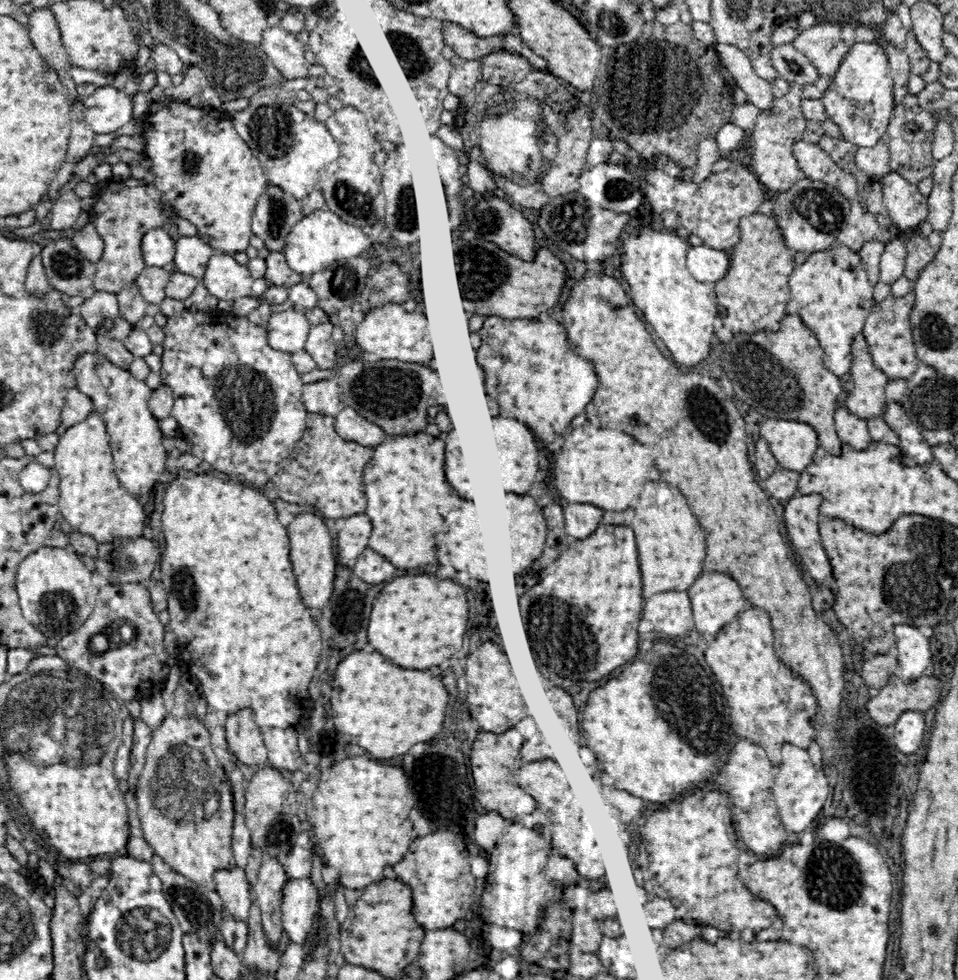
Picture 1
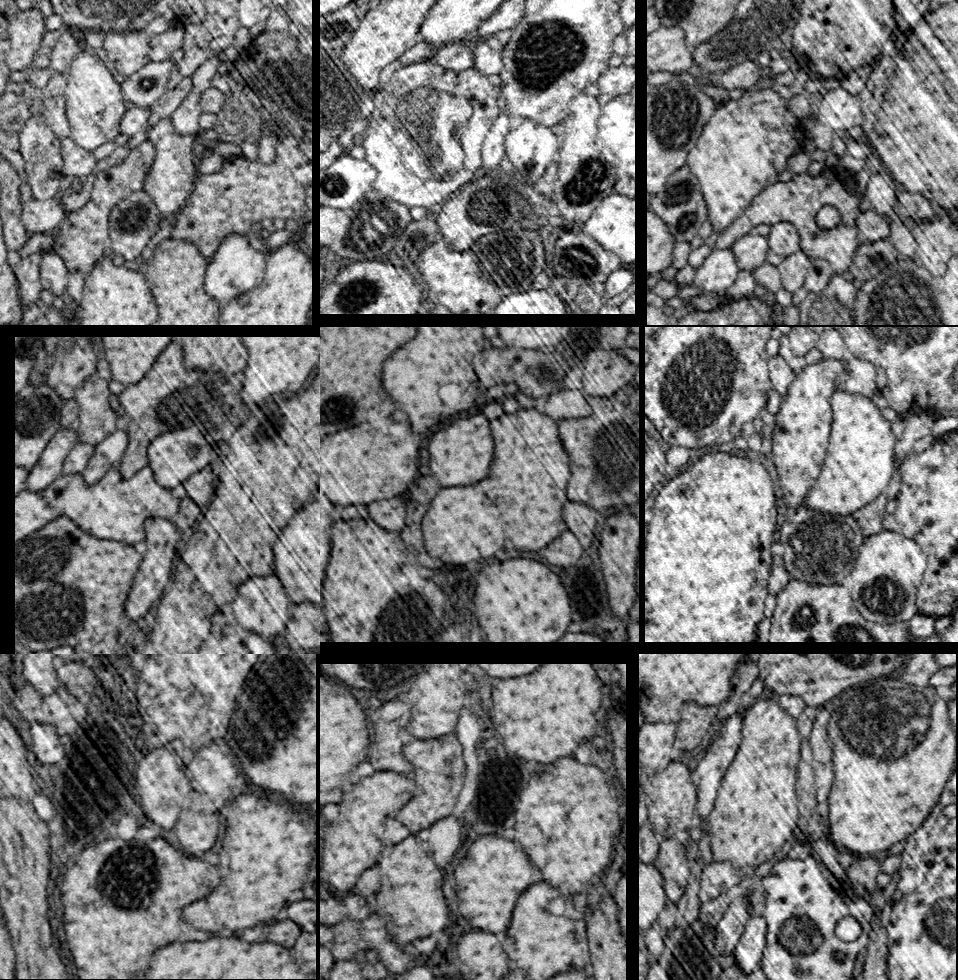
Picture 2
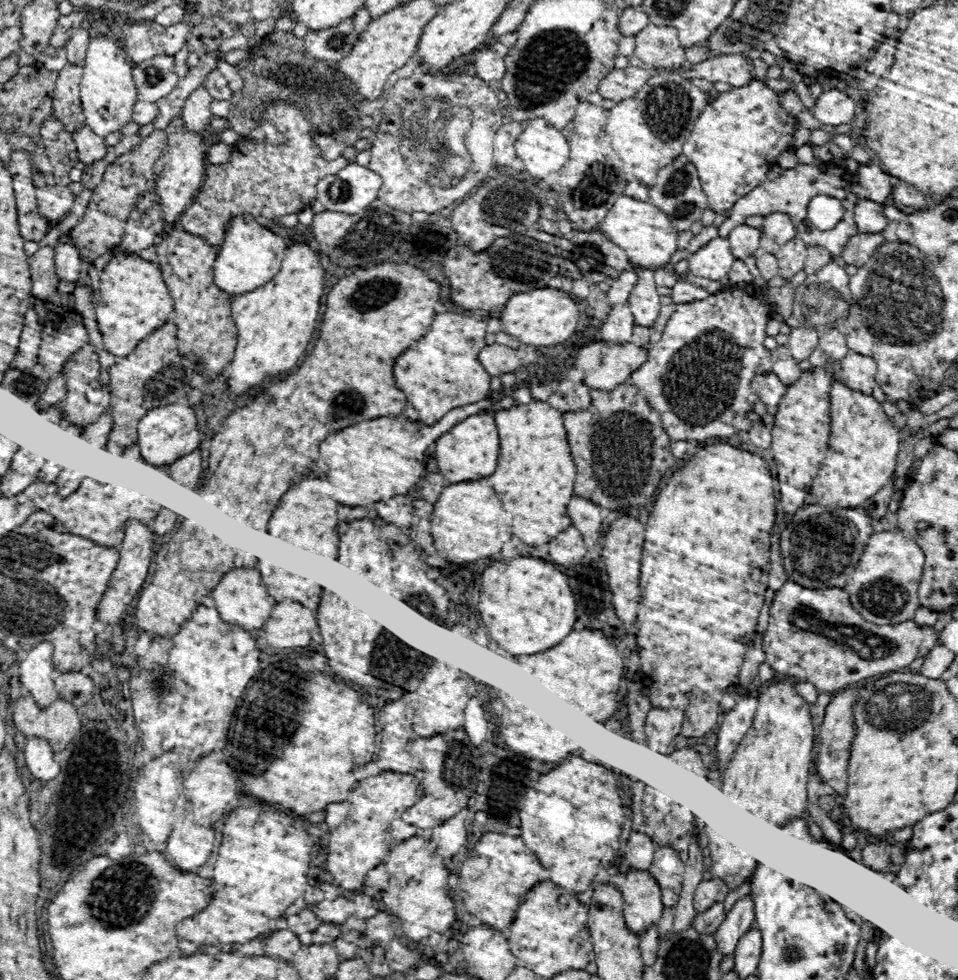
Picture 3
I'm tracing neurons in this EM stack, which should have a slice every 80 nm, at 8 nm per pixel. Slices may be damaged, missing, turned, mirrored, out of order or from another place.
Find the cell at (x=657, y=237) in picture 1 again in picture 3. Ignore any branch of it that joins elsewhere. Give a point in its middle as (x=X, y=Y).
(x=275, y=323)

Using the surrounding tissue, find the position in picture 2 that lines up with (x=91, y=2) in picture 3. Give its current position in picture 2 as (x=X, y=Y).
(x=73, y=17)

